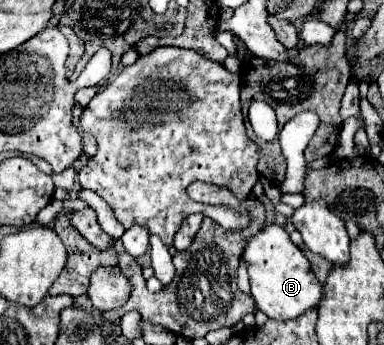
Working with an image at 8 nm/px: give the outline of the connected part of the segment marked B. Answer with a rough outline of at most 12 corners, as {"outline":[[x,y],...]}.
{"outline":[[283,227],[243,249],[251,295],[269,319],[295,319],[323,297]]}

